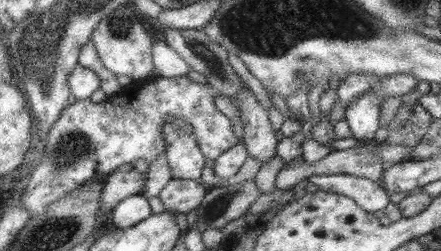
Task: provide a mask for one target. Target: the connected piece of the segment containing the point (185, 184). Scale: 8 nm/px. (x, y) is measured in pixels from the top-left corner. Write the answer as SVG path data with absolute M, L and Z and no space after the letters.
M171 177L156 197L161 201L165 211L174 215L185 214L199 207L207 187L197 180Z

